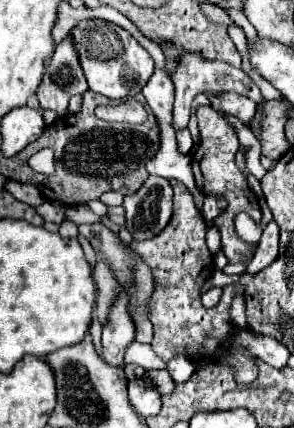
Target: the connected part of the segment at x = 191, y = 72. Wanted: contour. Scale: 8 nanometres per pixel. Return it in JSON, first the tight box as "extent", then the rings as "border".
{"extent":[172,54,264,130],"border":[[[182,54],[172,80],[176,84],[176,102],[174,102],[174,128],[176,130],[188,126],[192,100],[198,92],[204,92],[204,90],[208,90],[208,92],[236,92],[236,94],[242,94],[242,96],[254,100],[256,104],[264,102],[260,88],[252,82],[252,78],[242,68],[234,68],[226,62],[210,62],[210,60],[200,58],[198,54]]]}

